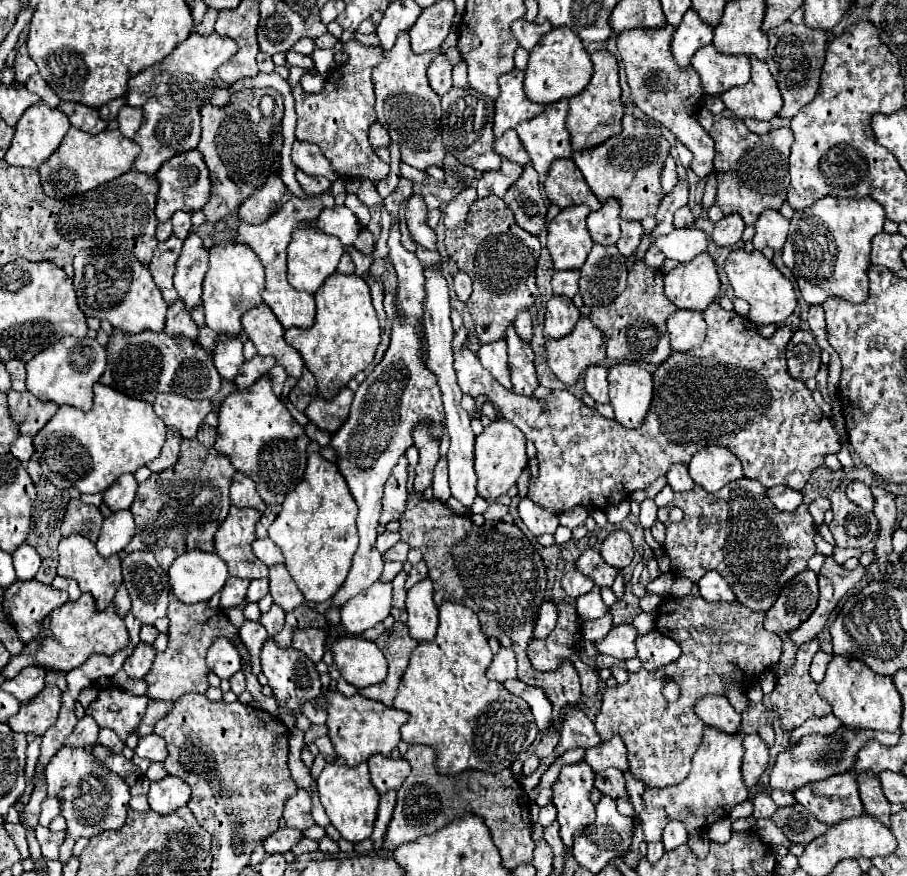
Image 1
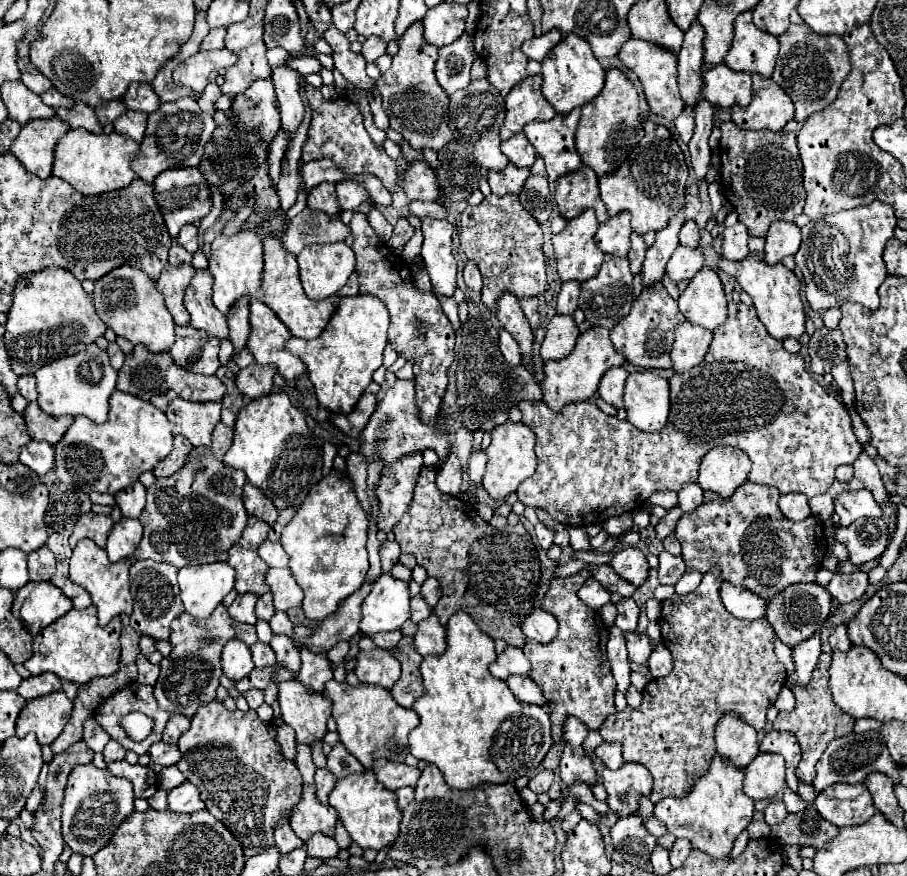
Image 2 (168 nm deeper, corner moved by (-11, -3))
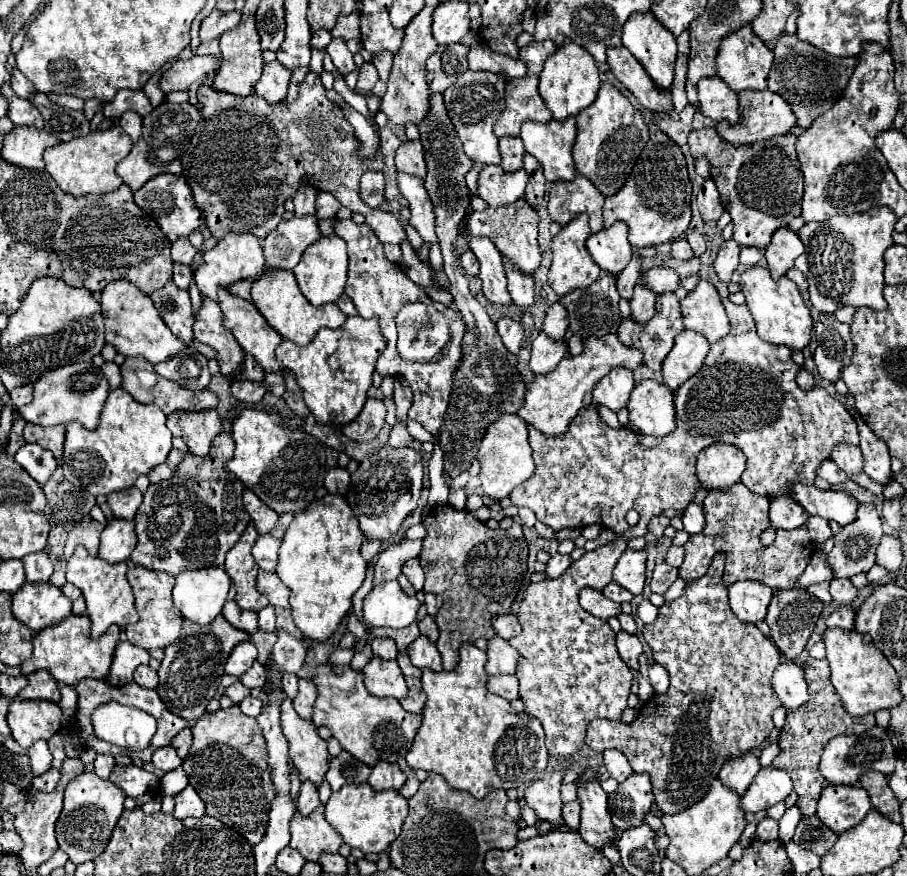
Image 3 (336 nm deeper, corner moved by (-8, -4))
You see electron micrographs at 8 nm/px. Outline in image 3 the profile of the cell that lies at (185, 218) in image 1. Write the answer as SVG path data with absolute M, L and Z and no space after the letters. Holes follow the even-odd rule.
M179 237L173 245L171 245L171 257L175 263L185 263L185 265L191 265L193 263L193 257L195 257L197 249L189 243L187 237Z

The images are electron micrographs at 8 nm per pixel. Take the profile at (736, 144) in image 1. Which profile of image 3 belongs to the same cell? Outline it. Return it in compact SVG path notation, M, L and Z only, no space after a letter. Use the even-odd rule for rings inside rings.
M715 127L693 129L689 133L689 147L693 157L707 157L711 163L711 177L721 193L723 207L731 213L735 223L733 239L741 247L765 247L775 229L785 227L793 217L801 215L803 173L795 155L793 133L777 135L751 145L725 143Z

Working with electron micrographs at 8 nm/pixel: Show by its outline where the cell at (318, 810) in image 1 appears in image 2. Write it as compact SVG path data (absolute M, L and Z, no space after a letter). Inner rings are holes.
M322 834L312 836L304 846L308 848L308 856L320 858L320 860L334 858L334 856L338 856L338 850L340 850L334 838L328 838L328 836L322 836Z

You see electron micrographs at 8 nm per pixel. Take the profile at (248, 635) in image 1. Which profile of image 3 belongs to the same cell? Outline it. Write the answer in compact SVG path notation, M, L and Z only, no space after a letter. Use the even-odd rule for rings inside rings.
M255 661L255 665L241 677L241 681L243 681L243 685L247 685L249 689L253 689L253 687L263 687L263 685L265 685L265 677L267 677L265 665L261 665L259 661Z

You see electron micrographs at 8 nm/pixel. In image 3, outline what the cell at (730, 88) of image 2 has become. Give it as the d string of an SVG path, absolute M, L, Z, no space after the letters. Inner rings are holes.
M705 77L697 83L701 113L715 121L739 121L739 99L721 77Z

